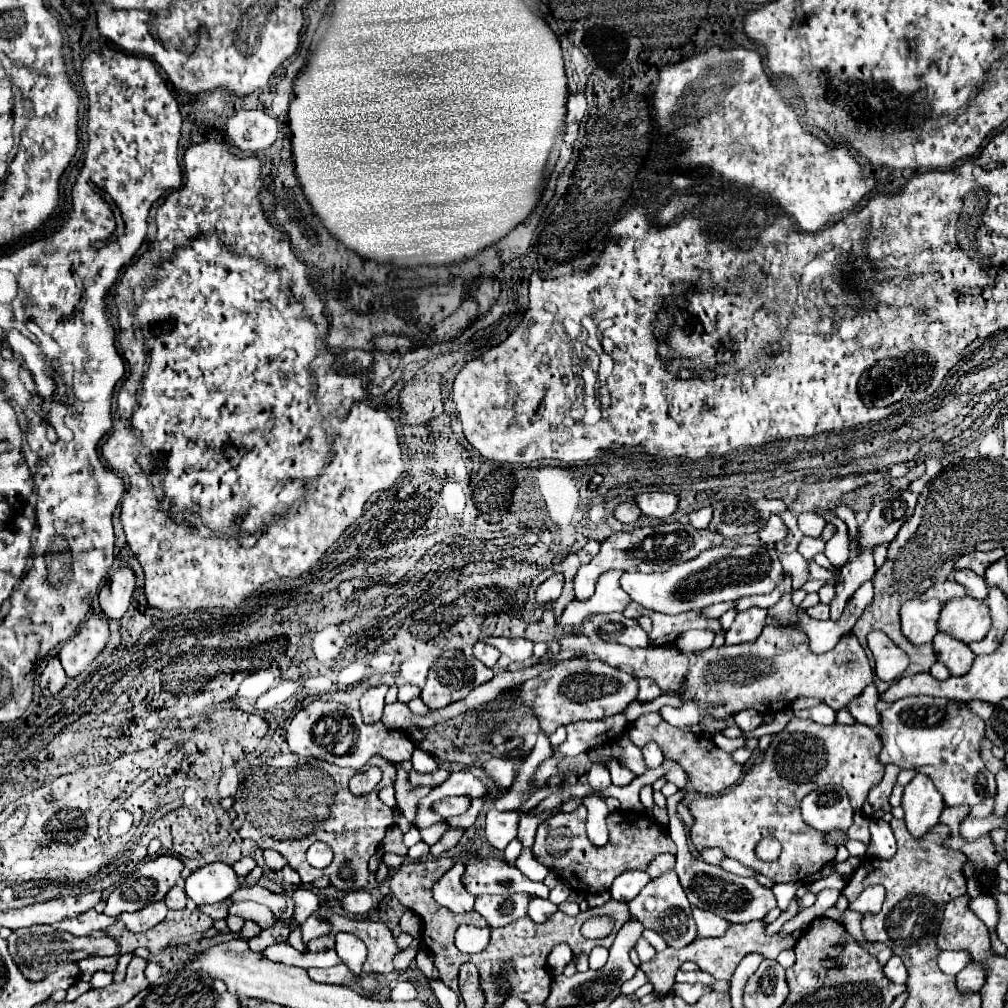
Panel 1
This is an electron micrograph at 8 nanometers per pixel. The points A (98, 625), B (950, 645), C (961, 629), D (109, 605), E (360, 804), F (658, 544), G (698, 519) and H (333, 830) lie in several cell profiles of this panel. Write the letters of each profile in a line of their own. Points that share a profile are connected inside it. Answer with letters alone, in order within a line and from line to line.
A
B
C
D
E H
F
G

